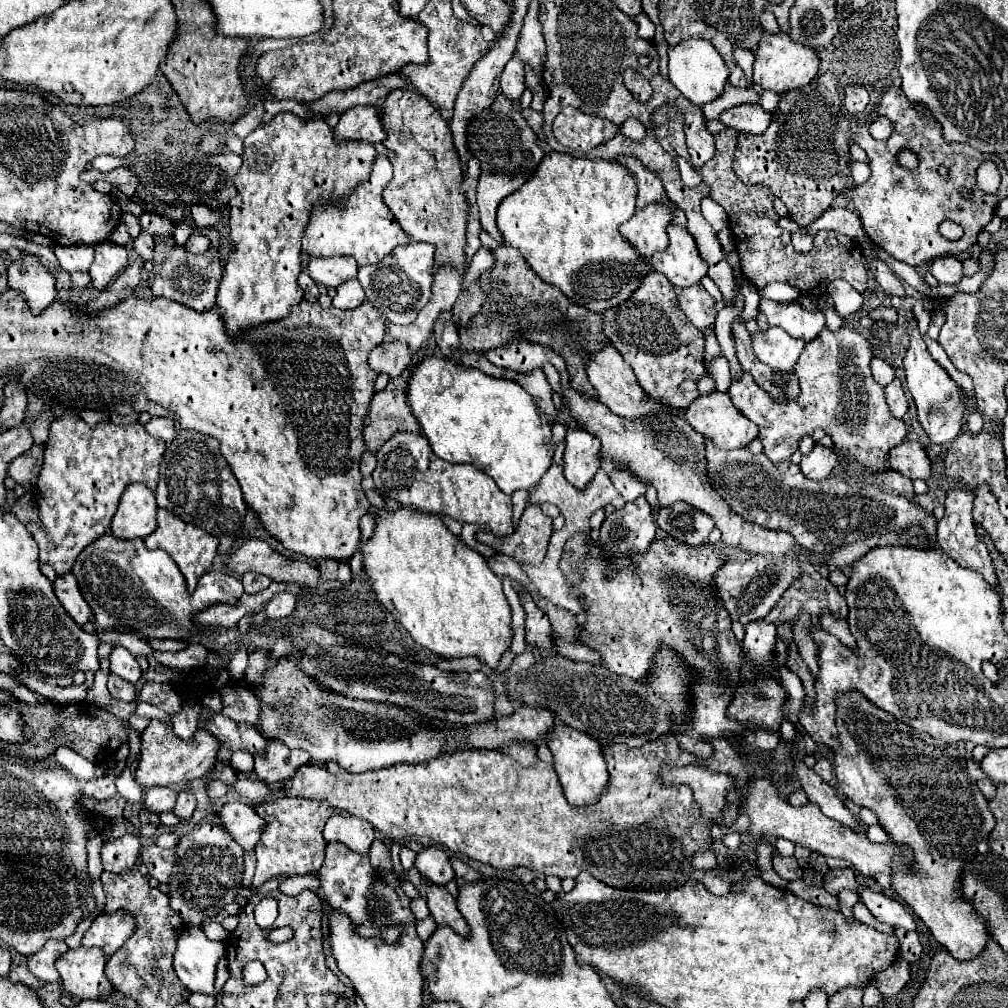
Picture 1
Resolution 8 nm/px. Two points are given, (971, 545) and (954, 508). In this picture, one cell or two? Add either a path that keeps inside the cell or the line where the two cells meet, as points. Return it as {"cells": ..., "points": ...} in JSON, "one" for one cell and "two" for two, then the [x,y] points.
{"cells":"one","points":[[971,543],[964,516]]}

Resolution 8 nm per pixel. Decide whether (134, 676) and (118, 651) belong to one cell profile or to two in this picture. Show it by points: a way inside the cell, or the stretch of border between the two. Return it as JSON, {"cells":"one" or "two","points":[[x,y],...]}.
{"cells":"one","points":[[122,672]]}

